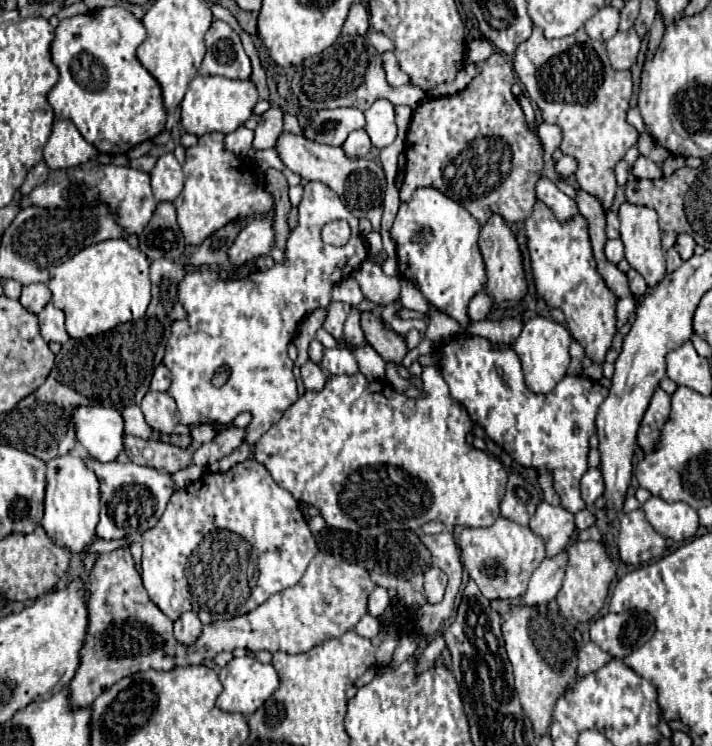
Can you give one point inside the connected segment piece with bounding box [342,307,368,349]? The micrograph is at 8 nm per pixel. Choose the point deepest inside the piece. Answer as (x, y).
(353, 337)

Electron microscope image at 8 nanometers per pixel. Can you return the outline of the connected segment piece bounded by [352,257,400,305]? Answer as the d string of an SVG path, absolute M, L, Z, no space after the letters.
M366 257L354 271L352 275L356 277L362 293L366 295L366 299L380 303L380 305L388 305L392 301L396 301L400 297L400 281L398 277L388 277L382 273L380 265L370 261L370 257Z

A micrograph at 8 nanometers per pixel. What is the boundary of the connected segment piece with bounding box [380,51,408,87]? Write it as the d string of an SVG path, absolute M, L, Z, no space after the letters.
M386 51L380 55L382 57L382 63L384 63L384 71L386 71L386 81L392 85L392 87L400 87L400 85L408 85L408 75L402 73L396 57L392 51Z

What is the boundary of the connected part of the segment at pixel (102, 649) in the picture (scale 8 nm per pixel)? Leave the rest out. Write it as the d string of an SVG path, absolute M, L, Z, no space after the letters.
M120 547L102 553L94 563L92 577L86 585L90 593L90 625L86 643L80 651L80 667L70 681L70 703L72 707L92 705L100 693L110 689L122 677L144 669L168 671L178 665L210 663L220 651L310 651L312 647L350 631L368 613L366 601L374 587L368 571L361 565L318 551L296 585L272 595L266 603L246 615L204 625L196 643L182 645L172 635L172 621L150 601L142 577L134 569L130 549Z

